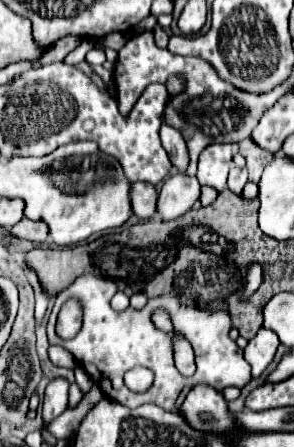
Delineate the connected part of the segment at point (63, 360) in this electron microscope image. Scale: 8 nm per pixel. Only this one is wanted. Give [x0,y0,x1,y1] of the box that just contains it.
[49,346,77,368]

